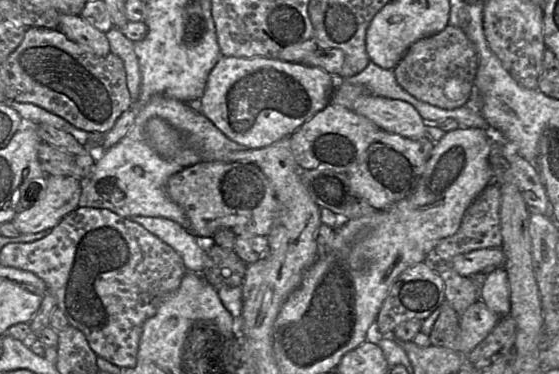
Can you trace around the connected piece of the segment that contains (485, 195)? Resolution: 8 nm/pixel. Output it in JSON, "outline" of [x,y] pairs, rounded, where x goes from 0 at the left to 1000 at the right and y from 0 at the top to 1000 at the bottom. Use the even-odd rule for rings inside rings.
{"outline":[[[878,487],[834,561],[819,615],[791,639],[776,663],[773,687],[803,701],[812,684],[864,663],[896,663],[898,626],[894,602],[896,519],[893,497]]]}

